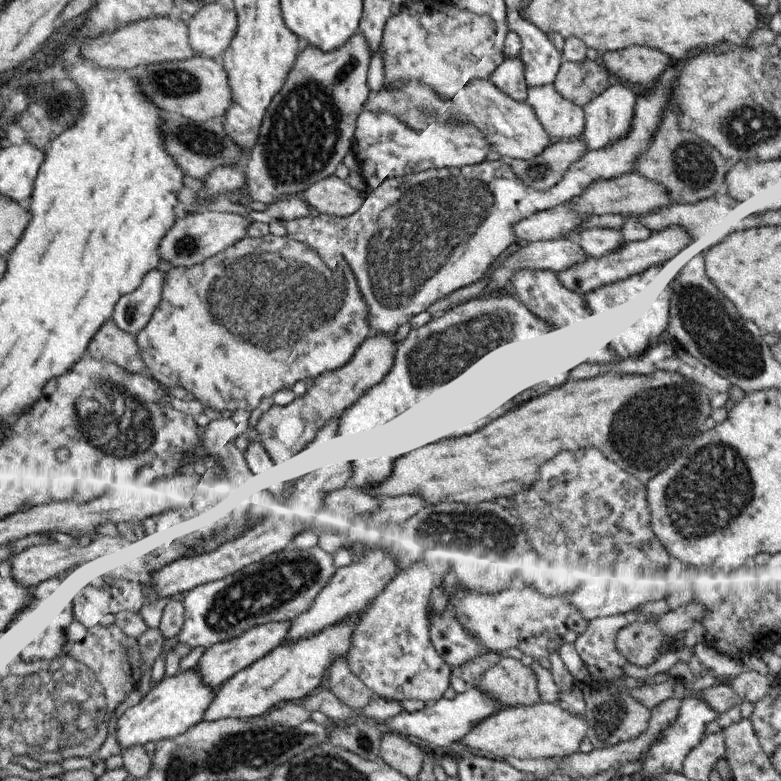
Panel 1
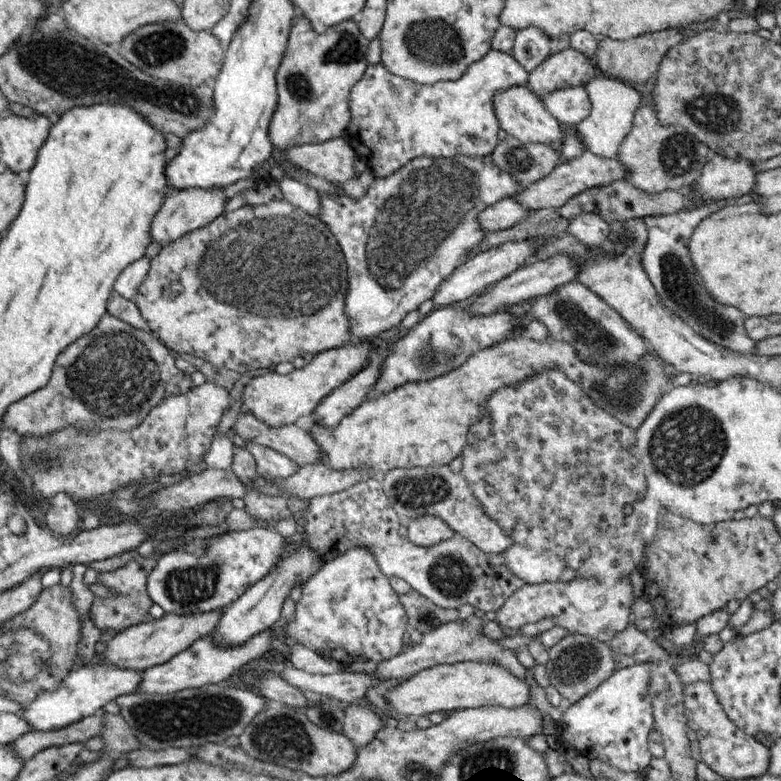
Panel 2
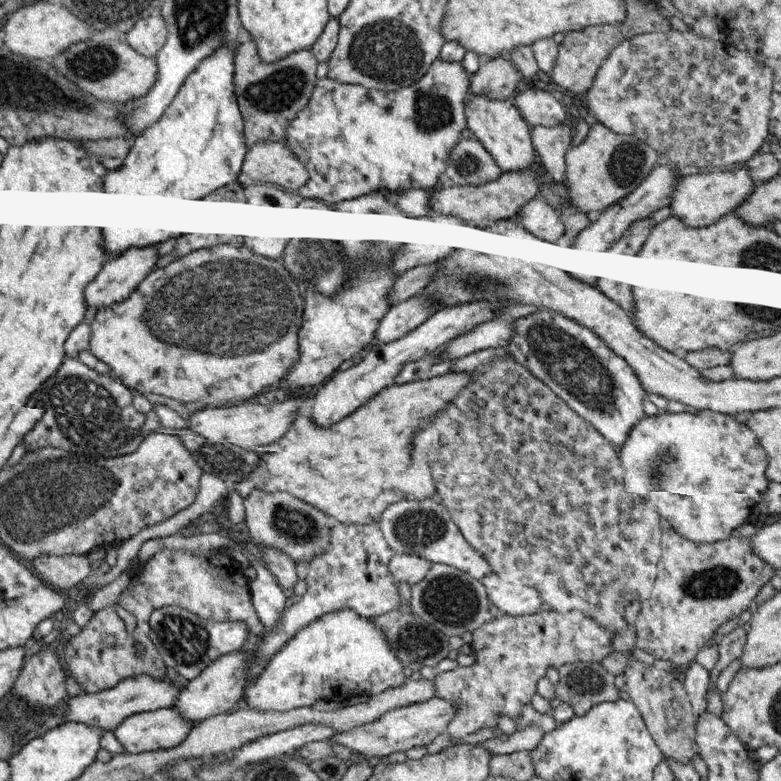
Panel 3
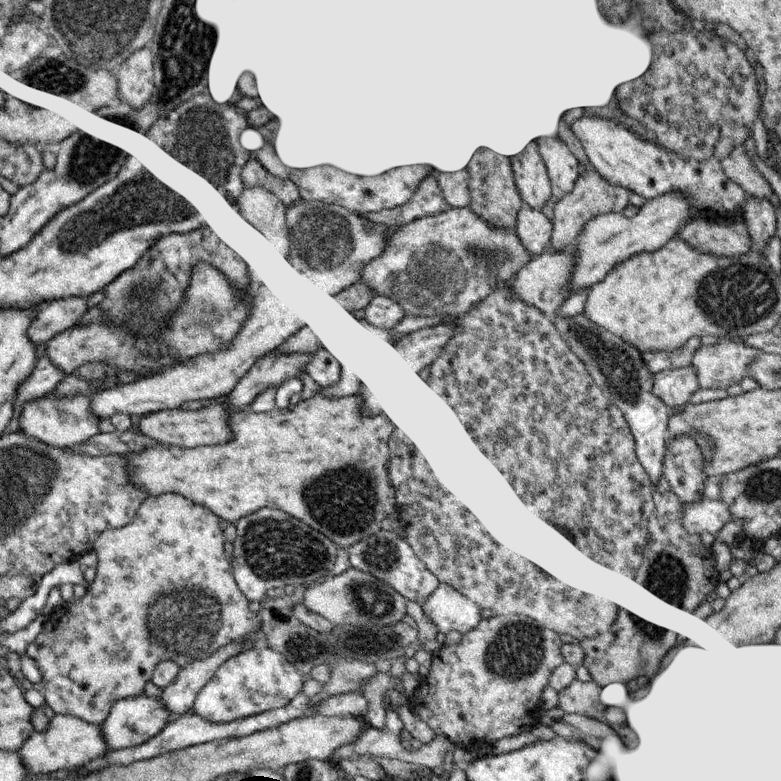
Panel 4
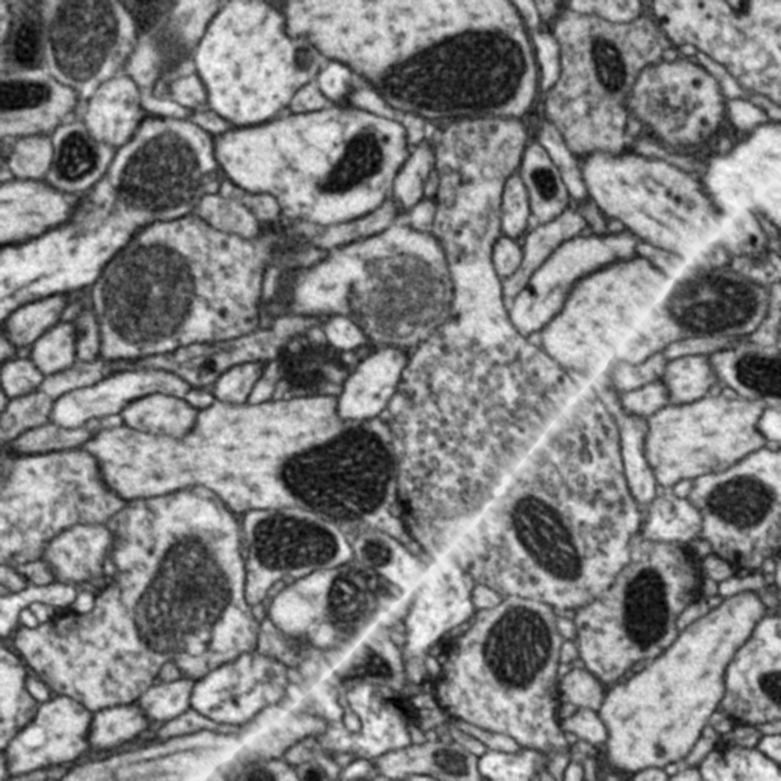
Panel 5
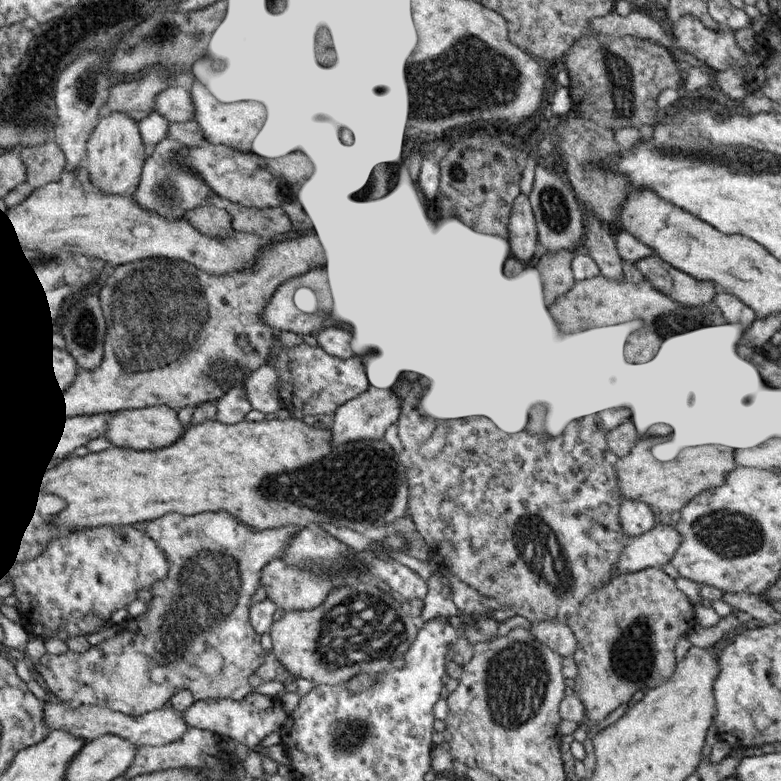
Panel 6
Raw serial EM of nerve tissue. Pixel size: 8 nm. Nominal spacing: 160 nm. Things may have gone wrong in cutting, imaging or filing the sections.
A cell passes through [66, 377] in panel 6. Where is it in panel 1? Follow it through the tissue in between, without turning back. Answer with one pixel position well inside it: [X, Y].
[265, 320]

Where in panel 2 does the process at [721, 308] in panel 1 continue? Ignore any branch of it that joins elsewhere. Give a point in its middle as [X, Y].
[667, 262]

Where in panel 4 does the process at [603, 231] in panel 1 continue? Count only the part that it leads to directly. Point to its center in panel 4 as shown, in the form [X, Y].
[533, 228]

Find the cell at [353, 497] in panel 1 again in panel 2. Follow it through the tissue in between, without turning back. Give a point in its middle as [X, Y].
[289, 440]

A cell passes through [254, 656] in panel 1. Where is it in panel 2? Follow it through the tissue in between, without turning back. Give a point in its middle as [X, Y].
[151, 643]

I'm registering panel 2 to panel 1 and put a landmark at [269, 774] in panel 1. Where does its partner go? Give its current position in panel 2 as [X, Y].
[239, 739]

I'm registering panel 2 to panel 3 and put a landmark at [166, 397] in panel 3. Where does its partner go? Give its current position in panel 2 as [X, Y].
[197, 358]

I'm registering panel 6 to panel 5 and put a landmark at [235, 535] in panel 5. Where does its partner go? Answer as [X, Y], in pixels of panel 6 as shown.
[252, 552]

